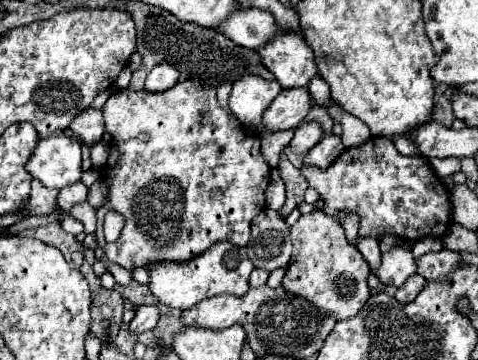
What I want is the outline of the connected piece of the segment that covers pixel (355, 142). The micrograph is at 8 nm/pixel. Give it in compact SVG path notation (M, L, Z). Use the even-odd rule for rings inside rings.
M331 103L327 107L329 115L339 121L343 125L343 145L349 149L349 147L359 147L361 143L365 143L369 137L371 137L371 131L369 127L365 127L365 123L361 119L357 119L355 115L347 113L343 107L339 107L337 103Z

